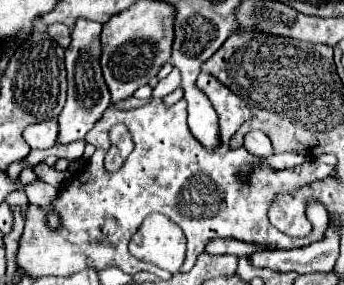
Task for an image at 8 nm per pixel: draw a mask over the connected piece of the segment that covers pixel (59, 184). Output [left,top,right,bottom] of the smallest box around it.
[33,163,64,190]

